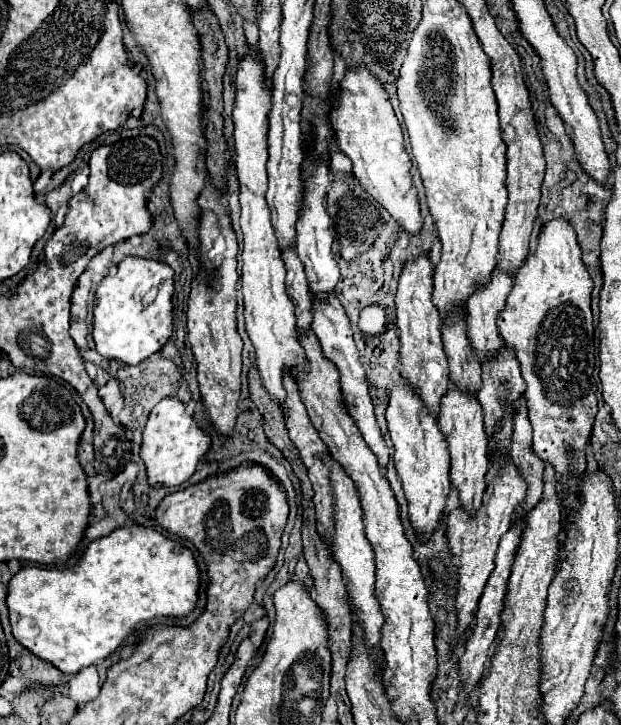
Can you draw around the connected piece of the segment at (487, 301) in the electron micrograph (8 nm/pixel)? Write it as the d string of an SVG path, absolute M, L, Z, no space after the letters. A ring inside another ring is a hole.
M493 271L491 281L485 287L481 287L475 295L471 295L467 301L469 337L481 361L485 361L485 353L501 349L503 345L495 321L501 309L505 307L505 299L513 287L511 283L513 281L509 279L509 275L497 275L497 271Z

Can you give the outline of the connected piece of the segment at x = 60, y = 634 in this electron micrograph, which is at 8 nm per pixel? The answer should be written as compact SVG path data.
M133 523L117 527L109 535L91 541L79 563L69 569L21 567L9 581L7 607L13 637L41 661L73 675L79 669L105 659L119 645L123 645L125 637L135 631L137 623L155 617L187 615L197 603L197 589L199 569L191 551L151 527Z

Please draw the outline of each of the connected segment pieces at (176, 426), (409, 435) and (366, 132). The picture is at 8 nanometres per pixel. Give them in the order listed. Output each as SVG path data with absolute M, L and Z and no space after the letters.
M173 397L159 401L147 417L139 451L147 467L147 483L151 487L175 487L185 483L195 473L197 463L207 453L209 445L211 437L203 431L203 425L185 411L185 403Z
M403 379L397 385L393 385L389 397L391 399L385 417L395 449L395 469L403 483L403 491L409 503L409 521L415 529L415 535L423 537L425 533L433 533L437 529L445 513L445 501L451 489L447 441L439 431L433 415L429 415L425 405L421 405L421 399L405 385Z
M365 65L347 71L343 77L339 103L331 109L329 121L335 129L337 145L351 159L353 175L363 191L377 201L405 233L417 235L423 227L423 217L419 213L419 197L411 177L411 159L405 151L403 131L387 91Z

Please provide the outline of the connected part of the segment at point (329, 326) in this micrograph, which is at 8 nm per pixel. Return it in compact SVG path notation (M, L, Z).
M331 295L327 301L313 301L313 331L321 343L321 349L323 349L323 355L337 365L339 369L339 383L341 383L341 393L343 393L343 399L347 401L347 409L357 425L357 429L361 431L365 443L369 445L369 449L373 451L373 455L377 457L379 461L379 467L383 469L385 473L385 467L389 463L389 449L383 441L383 433L377 425L377 419L375 419L375 413L373 413L373 403L371 403L371 397L369 397L369 391L367 391L367 381L365 381L365 371L359 363L359 355L357 355L357 349L355 349L355 343L353 343L353 331L351 331L351 325L349 325L349 319L345 315L345 309L343 305L339 303L339 299L335 295Z

